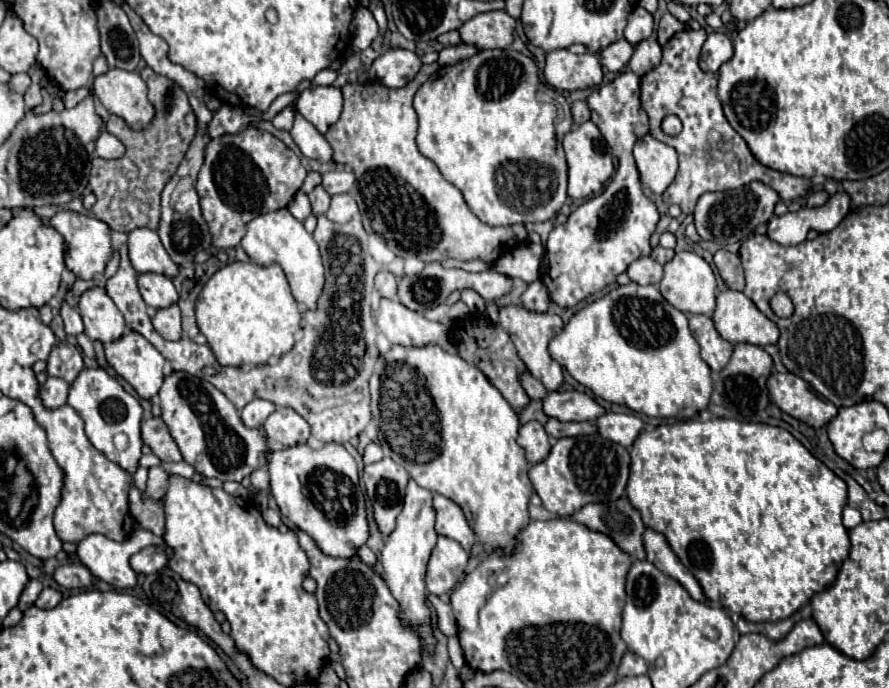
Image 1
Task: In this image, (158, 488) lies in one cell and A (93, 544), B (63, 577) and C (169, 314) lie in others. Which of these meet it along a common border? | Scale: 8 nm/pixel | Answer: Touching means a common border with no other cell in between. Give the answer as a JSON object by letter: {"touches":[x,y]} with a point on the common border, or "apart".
{"A":"apart","B":"apart","C":"apart"}

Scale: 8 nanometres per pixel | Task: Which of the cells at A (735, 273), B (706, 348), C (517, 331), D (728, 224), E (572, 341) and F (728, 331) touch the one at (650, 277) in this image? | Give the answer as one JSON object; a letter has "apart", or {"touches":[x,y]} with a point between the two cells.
{"A":"apart","B":"apart","C":"apart","D":"apart","E":{"touches":[643,284]},"F":"apart"}

